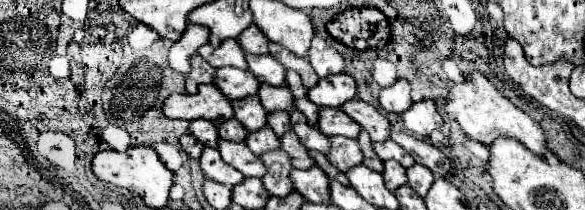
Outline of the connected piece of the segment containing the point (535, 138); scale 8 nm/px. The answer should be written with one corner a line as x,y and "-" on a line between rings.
480,71
468,73
464,77
464,83
454,83
450,87
444,111
460,123
462,131
468,137
472,137
484,145
492,143
496,137
512,137
512,139
518,139
520,143
524,143
536,155
544,155
544,149
548,149
542,127
532,117
528,117
524,111
514,107
508,101
508,97
498,93
496,87
488,81
488,77
482,75

